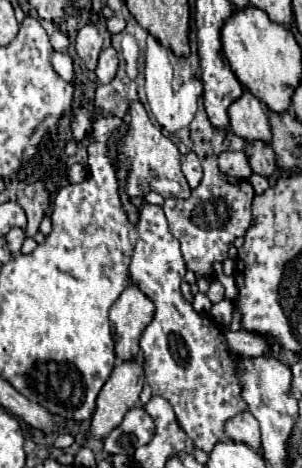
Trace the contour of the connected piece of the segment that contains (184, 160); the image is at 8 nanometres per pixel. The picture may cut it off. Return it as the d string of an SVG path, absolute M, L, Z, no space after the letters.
M187 153L181 157L181 165L183 165L183 173L189 181L189 187L195 189L195 185L199 185L201 177L203 177L203 171L201 171L201 159L197 157L197 153Z

